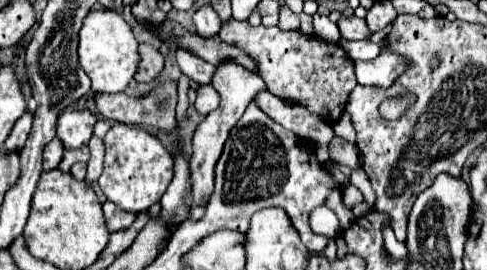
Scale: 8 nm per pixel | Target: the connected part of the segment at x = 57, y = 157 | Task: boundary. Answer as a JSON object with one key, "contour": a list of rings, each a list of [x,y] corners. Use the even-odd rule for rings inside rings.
{"contour":[[[53,138],[43,150],[43,170],[57,168],[57,164],[61,162],[61,156],[63,156],[63,144],[61,140]]]}

